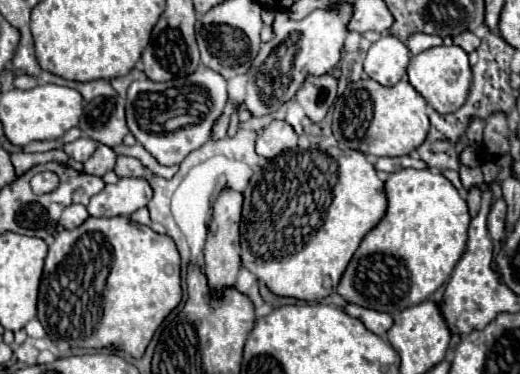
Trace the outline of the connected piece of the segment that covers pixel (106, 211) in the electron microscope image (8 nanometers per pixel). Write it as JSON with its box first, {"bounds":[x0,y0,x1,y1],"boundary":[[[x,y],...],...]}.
{"bounds":[88,178,152,218],"boundary":[[[120,178],[116,184],[106,184],[106,188],[90,198],[88,214],[96,218],[130,216],[138,208],[146,206],[152,198],[150,184],[144,178]]]}

